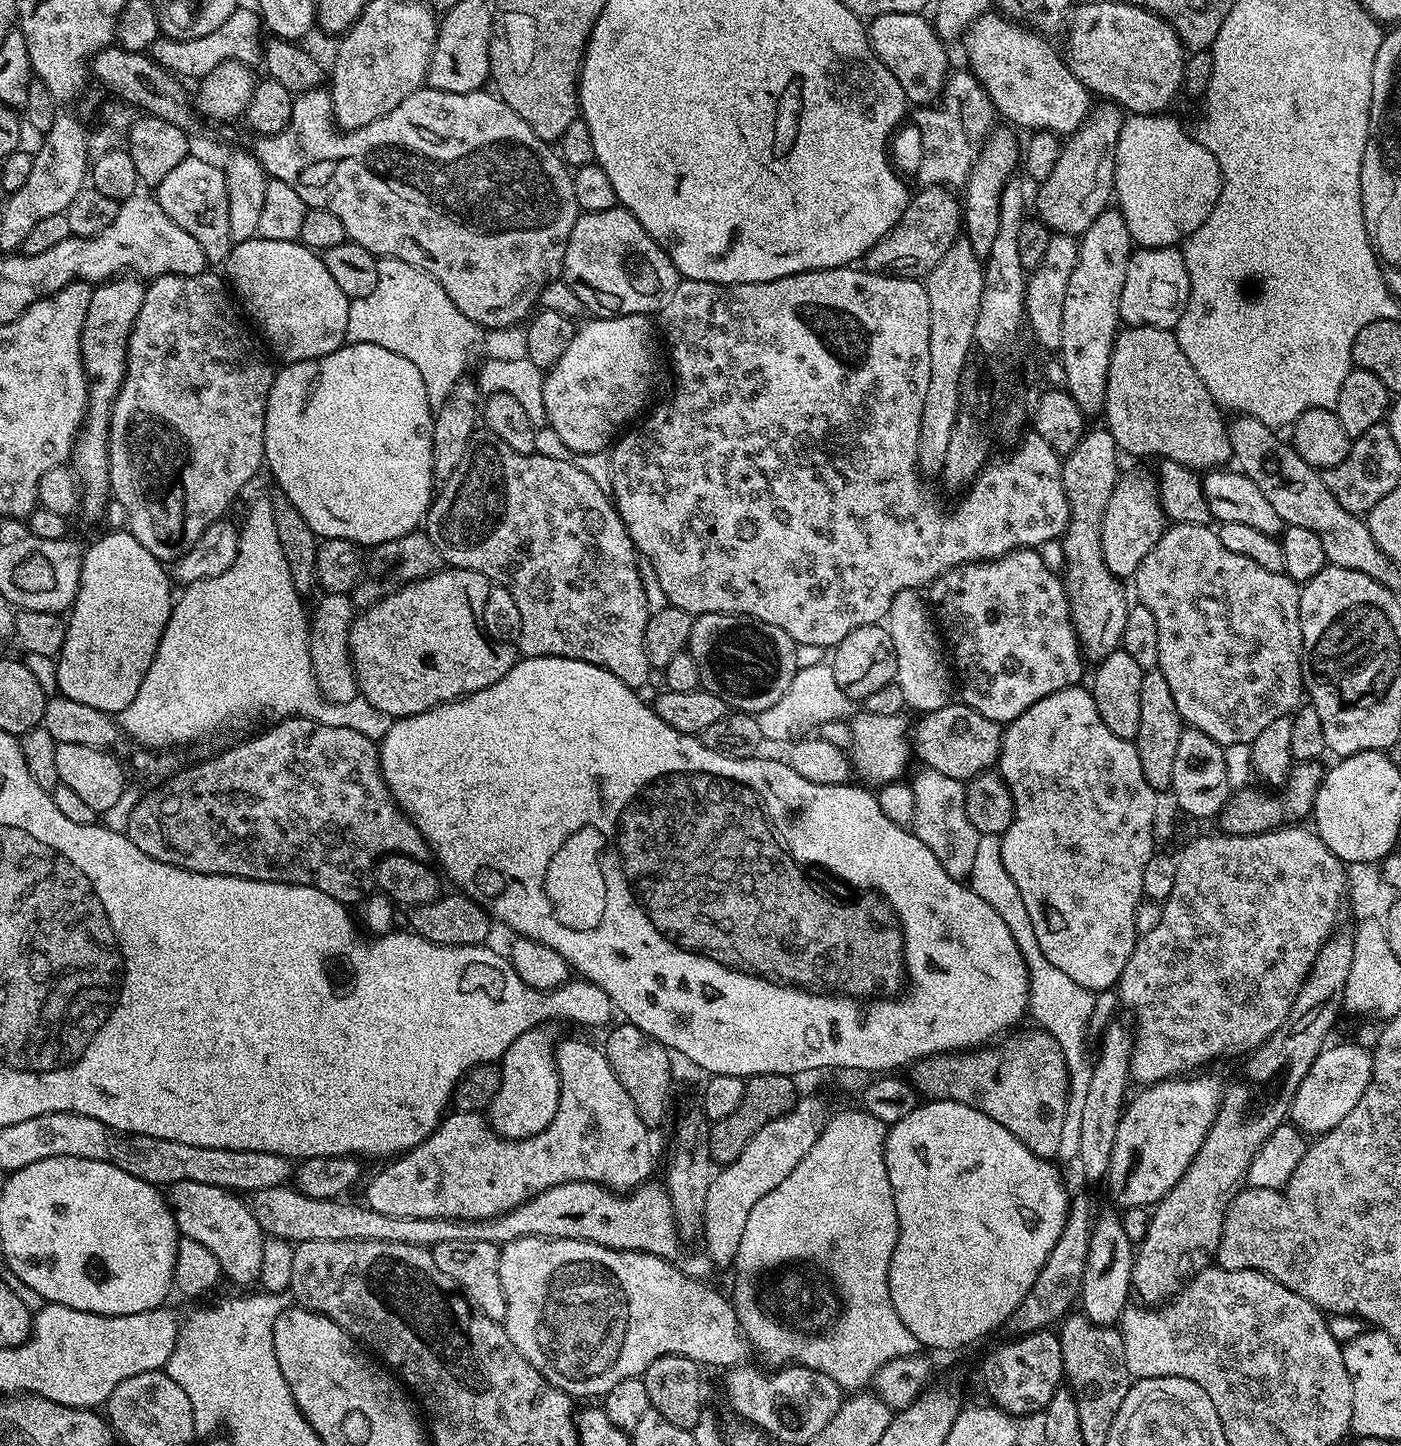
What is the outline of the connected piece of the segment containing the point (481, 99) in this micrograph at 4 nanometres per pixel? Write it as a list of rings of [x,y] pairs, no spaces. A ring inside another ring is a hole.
[[[427,86],[410,94],[394,110],[385,116],[379,116],[374,122],[362,126],[353,132],[341,130],[332,117],[332,97],[323,87],[309,92],[301,92],[293,99],[290,122],[278,134],[261,136],[255,141],[254,155],[264,167],[267,175],[274,180],[286,182],[298,193],[298,198],[309,208],[325,208],[342,222],[344,235],[351,243],[370,250],[377,258],[389,256],[402,262],[410,262],[410,266],[420,268],[426,274],[433,276],[450,294],[450,302],[470,318],[470,322],[480,325],[481,329],[508,328],[511,324],[527,321],[533,315],[534,305],[538,297],[551,280],[561,279],[564,270],[564,255],[566,242],[570,238],[570,230],[574,230],[574,222],[580,216],[580,207],[574,198],[572,172],[569,165],[560,158],[560,153],[547,140],[539,140],[534,130],[506,102],[488,90],[467,92],[466,94],[450,94],[437,88]]]

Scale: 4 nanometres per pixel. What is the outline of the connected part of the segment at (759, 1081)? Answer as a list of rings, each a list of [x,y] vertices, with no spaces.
[[[777,1072],[747,1077],[742,1102],[738,1102],[737,1108],[730,1115],[715,1121],[708,1129],[708,1145],[713,1163],[723,1166],[734,1162],[734,1158],[742,1154],[746,1142],[750,1142],[750,1138],[754,1138],[754,1134],[758,1134],[766,1122],[774,1122],[774,1118],[782,1118],[782,1114],[789,1112],[798,1099],[796,1083],[793,1077]]]

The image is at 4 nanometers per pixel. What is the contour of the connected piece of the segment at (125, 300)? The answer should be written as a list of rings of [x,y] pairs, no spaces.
[[[121,274],[99,286],[93,287],[90,298],[90,310],[86,310],[86,322],[82,326],[82,338],[80,339],[80,361],[84,363],[84,371],[87,372],[88,385],[88,413],[84,416],[84,425],[76,436],[76,445],[72,447],[70,457],[71,467],[82,485],[82,513],[88,520],[99,521],[103,517],[105,508],[110,501],[110,489],[108,486],[108,431],[110,430],[110,418],[112,407],[116,401],[118,390],[124,381],[126,374],[126,362],[128,361],[128,343],[134,322],[138,318],[138,310],[142,310],[142,298],[146,284],[143,279],[132,274]]]

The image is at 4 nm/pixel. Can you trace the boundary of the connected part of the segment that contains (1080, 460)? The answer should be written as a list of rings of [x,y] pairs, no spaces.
[[[1089,427],[1082,442],[1074,446],[1069,456],[1063,457],[1060,465],[1060,481],[1070,506],[1070,518],[1062,537],[1062,579],[1076,639],[1088,662],[1105,660],[1111,652],[1120,648],[1122,630],[1126,630],[1126,618],[1130,611],[1130,603],[1124,597],[1124,588],[1120,585],[1123,584],[1121,577],[1110,574],[1102,558],[1102,514],[1106,514],[1106,506],[1110,506],[1110,494],[1118,479],[1118,449],[1107,427],[1099,427]]]

